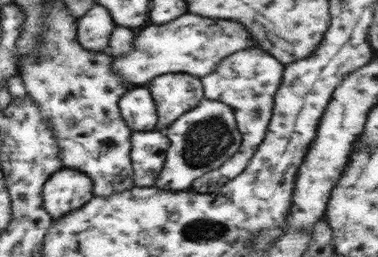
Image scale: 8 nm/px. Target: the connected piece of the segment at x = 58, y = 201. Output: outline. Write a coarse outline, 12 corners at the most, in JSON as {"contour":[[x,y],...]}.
{"contour":[[60,169],[43,184],[46,212],[58,219],[92,200],[81,170]]}

